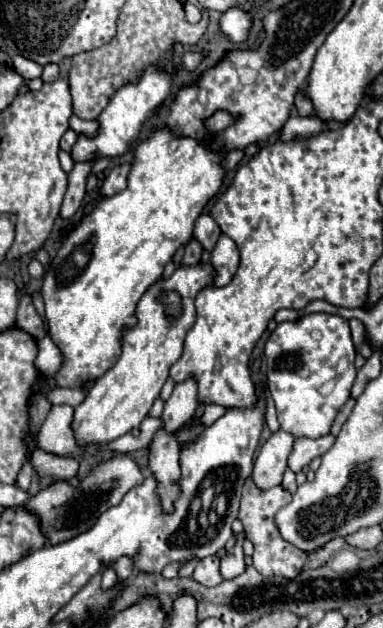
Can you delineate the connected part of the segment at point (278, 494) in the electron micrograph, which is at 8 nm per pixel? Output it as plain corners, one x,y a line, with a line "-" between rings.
252,479
246,481
244,485
244,491
242,491
242,503
240,503
240,515
238,519
242,521
244,525
244,531
246,531
246,537
254,543
254,567
262,573
262,575
280,575
280,577
286,577
286,579
294,579
302,569
304,569
304,563
306,563
306,553
298,547
294,547
292,543
284,541
280,537
280,531
274,523
274,515
280,507
288,505
292,501
292,495
284,489
284,487
272,487
268,491
260,491

